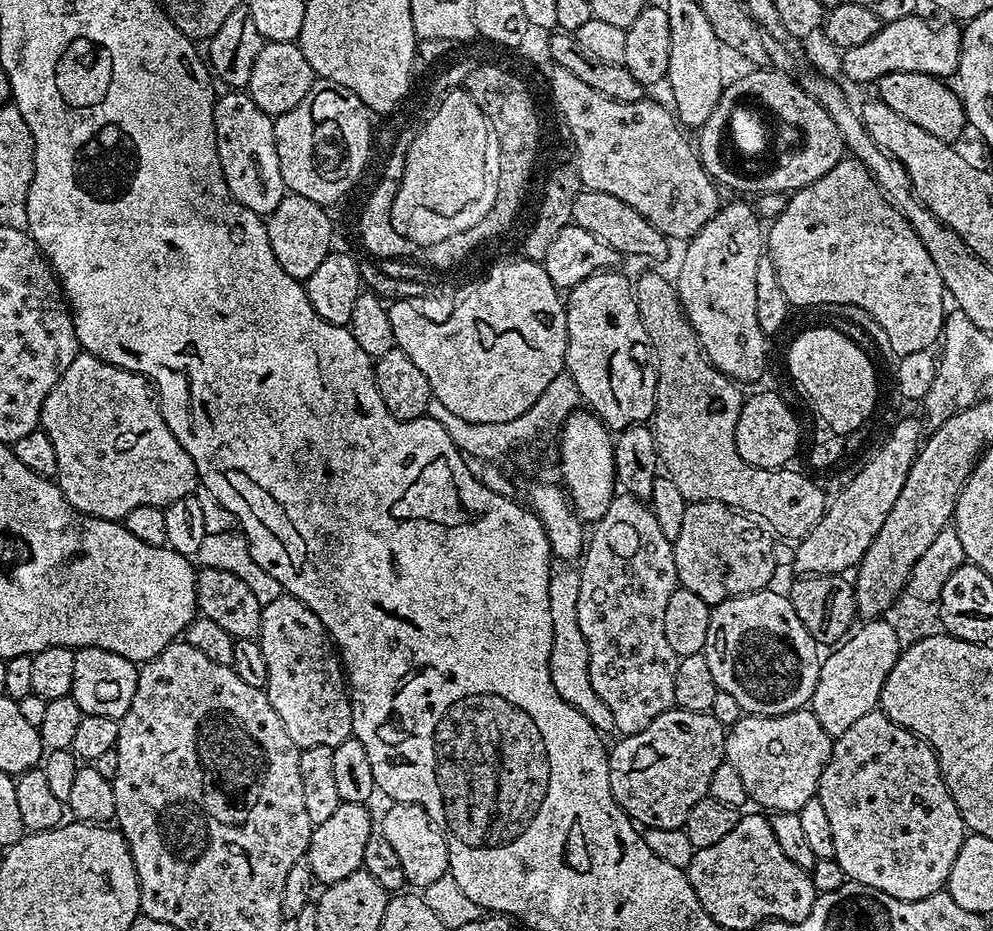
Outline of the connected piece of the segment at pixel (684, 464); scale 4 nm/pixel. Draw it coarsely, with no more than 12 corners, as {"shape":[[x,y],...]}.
{"shape":[[635,277],[654,435],[689,502],[803,538],[826,496],[738,454],[745,397],[704,355],[671,279]]}

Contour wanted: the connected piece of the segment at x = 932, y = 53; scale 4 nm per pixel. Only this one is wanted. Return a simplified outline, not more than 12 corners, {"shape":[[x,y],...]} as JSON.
{"shape":[[920,14],[889,20],[843,49],[856,84],[898,70],[941,78],[960,70],[962,32]]}

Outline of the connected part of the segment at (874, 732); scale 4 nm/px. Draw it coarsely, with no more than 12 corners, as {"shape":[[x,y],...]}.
{"shape":[[879,710],[818,799],[849,881],[947,885],[966,835],[936,751]]}

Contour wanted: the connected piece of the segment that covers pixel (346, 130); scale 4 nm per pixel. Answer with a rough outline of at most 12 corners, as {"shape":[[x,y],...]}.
{"shape":[[313,79],[275,117],[291,195],[336,204],[372,152],[368,107]]}

